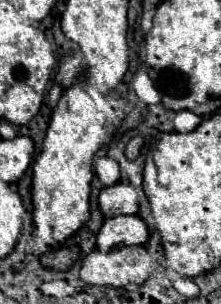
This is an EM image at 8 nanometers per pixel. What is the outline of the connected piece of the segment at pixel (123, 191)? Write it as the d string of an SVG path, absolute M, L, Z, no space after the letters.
M121 181L103 187L99 194L99 208L106 218L118 215L135 215L139 211L139 197L131 183Z

